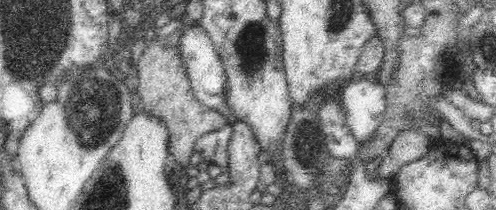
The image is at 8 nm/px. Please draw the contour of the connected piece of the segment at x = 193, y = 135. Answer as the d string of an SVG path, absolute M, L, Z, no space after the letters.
M154 39L148 44L144 52L141 54L140 59L136 63L136 74L138 80L133 83L134 89L137 92L140 108L142 108L148 114L156 116L159 120L163 121L163 124L168 130L168 151L170 154L170 164L175 163L181 166L181 169L186 169L190 165L191 155L193 152L195 142L197 142L200 136L213 132L223 128L227 124L227 119L222 114L219 114L216 110L211 110L207 106L203 106L193 94L188 74L186 73L186 66L182 62L180 54L178 54L178 47L170 48L170 46L164 41L164 39Z

